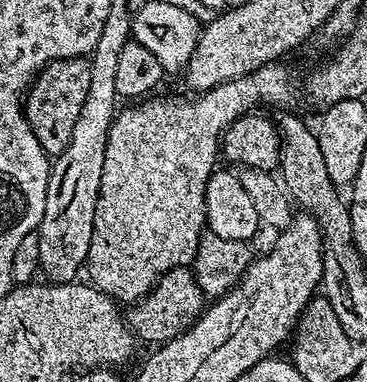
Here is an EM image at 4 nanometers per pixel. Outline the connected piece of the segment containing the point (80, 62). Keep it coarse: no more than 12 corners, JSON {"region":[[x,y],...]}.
{"region":[[58,59],[35,76],[25,110],[48,156],[69,145],[91,64]]}

